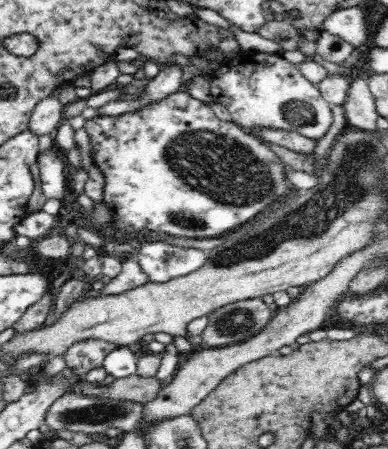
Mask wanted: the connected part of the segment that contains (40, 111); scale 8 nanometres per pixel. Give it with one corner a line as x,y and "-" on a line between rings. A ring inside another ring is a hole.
47,96
33,109
27,130
37,137
52,136
63,121
65,108
59,103
58,99

